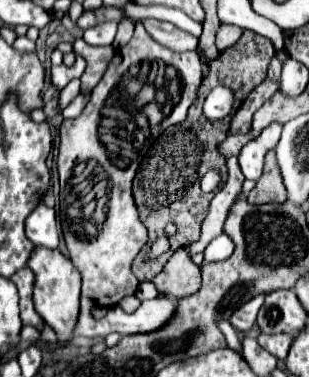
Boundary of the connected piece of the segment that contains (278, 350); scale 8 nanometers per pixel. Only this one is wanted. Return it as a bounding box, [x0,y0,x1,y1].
[257,333,293,361]

